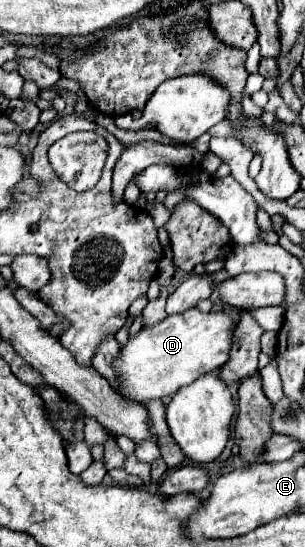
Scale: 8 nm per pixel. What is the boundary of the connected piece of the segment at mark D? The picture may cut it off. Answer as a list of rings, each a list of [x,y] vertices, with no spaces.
[[[197,308],[183,314],[167,316],[157,326],[143,326],[135,338],[129,338],[119,358],[113,360],[121,396],[131,402],[147,402],[173,396],[179,388],[195,382],[201,374],[221,368],[233,348],[235,320],[227,312],[199,312]]]

